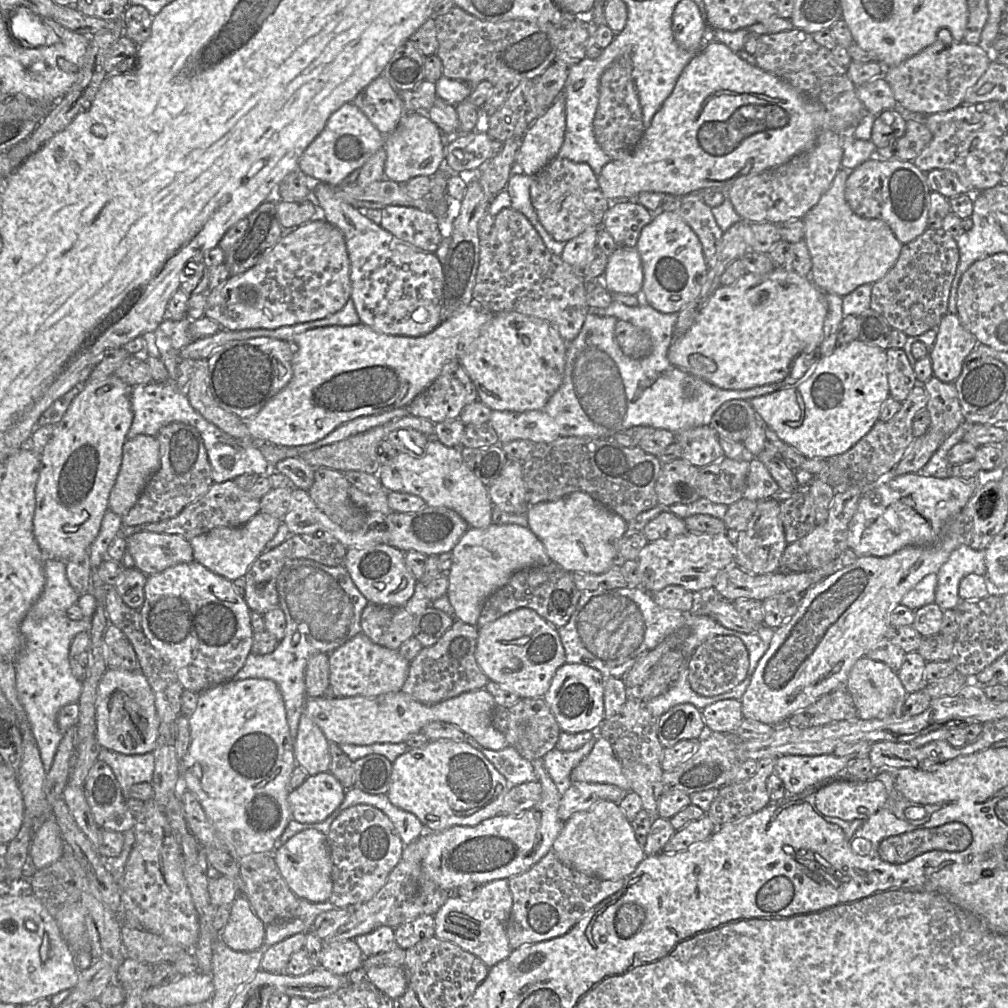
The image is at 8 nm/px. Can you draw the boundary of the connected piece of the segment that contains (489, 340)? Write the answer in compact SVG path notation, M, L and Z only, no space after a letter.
M518 312L493 313L479 337L462 351L459 362L468 373L478 399L491 410L525 412L543 408L560 387L565 372L567 342L547 321Z

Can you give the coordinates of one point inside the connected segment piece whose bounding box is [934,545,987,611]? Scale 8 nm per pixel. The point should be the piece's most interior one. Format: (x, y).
(963, 561)

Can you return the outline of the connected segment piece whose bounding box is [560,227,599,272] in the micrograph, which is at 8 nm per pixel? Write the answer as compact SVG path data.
M590 227L584 232L567 241L561 253L561 259L575 269L583 270L593 259L593 250L597 245L599 227Z

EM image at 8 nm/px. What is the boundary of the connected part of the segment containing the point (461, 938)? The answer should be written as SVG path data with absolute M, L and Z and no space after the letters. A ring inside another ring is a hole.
M496 879L482 885L472 899L450 894L434 914L434 936L450 941L471 952L490 968L507 958L512 951L507 937L507 923L512 907L508 879Z

